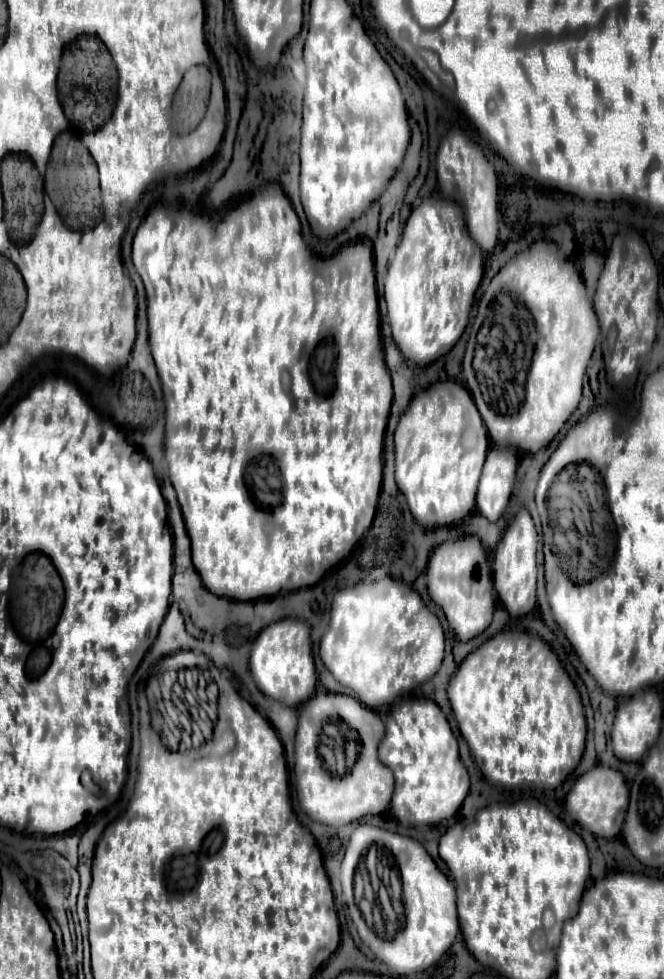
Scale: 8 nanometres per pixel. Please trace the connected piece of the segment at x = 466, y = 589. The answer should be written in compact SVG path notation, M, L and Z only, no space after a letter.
M464 535L454 541L440 543L428 561L428 593L436 605L444 609L448 625L460 641L480 635L492 621L494 587L486 551L476 535Z

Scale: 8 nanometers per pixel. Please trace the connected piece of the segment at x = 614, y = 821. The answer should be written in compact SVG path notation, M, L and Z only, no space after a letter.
M596 765L584 775L580 775L572 785L570 793L566 795L568 815L576 823L592 831L596 837L604 837L604 839L612 839L620 833L626 817L626 809L628 809L628 785L624 781L624 775L608 765Z

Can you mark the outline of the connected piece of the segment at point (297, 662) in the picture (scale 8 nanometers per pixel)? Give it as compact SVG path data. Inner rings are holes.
M292 617L280 619L264 627L250 651L250 671L258 689L276 701L294 707L310 699L316 689L316 669L312 659L310 627L304 621Z

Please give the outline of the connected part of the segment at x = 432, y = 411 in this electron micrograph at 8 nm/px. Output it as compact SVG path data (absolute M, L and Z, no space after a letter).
M424 389L416 393L404 415L400 415L394 447L396 485L420 525L450 525L476 507L476 487L490 439L466 389Z

